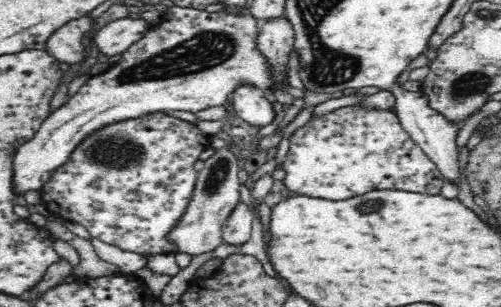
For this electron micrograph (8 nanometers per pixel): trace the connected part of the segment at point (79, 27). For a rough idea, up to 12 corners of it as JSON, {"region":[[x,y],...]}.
{"region":[[71,20],[47,40],[46,51],[59,62],[87,56],[83,36],[96,22]]}

